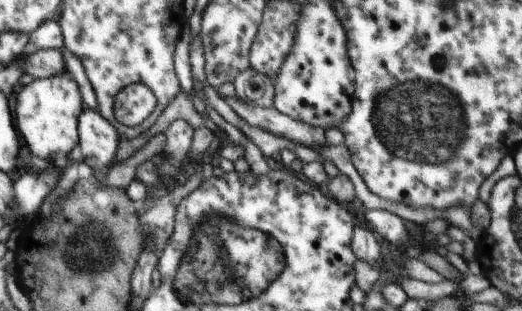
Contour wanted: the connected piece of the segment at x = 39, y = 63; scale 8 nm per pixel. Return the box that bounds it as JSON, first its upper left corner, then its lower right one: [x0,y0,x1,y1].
[19,49,66,79]

